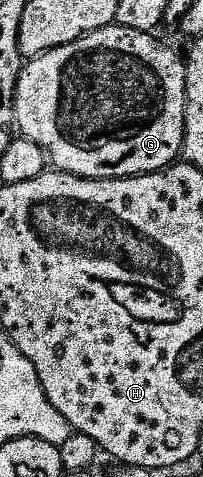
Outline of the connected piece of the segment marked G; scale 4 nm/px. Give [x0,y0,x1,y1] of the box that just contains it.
[16,23,186,181]

